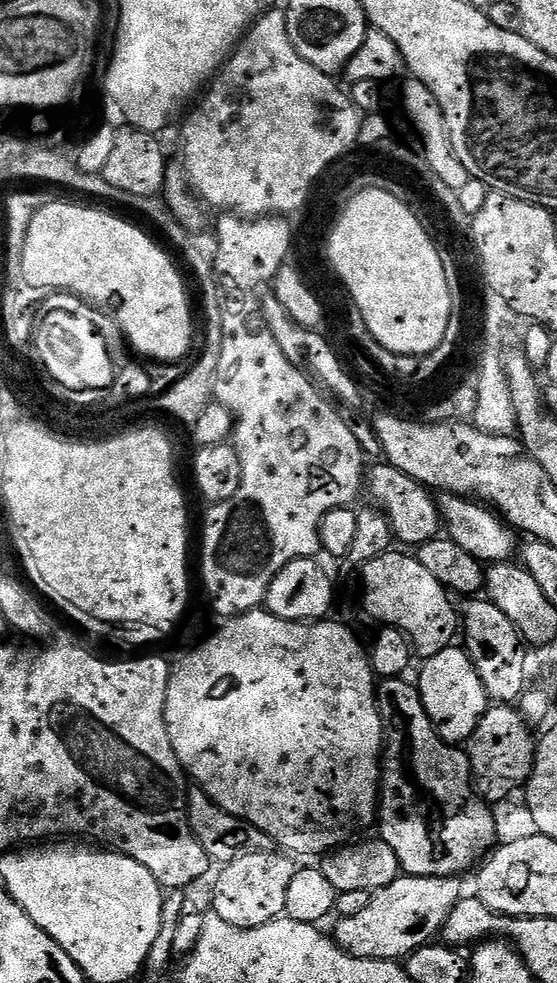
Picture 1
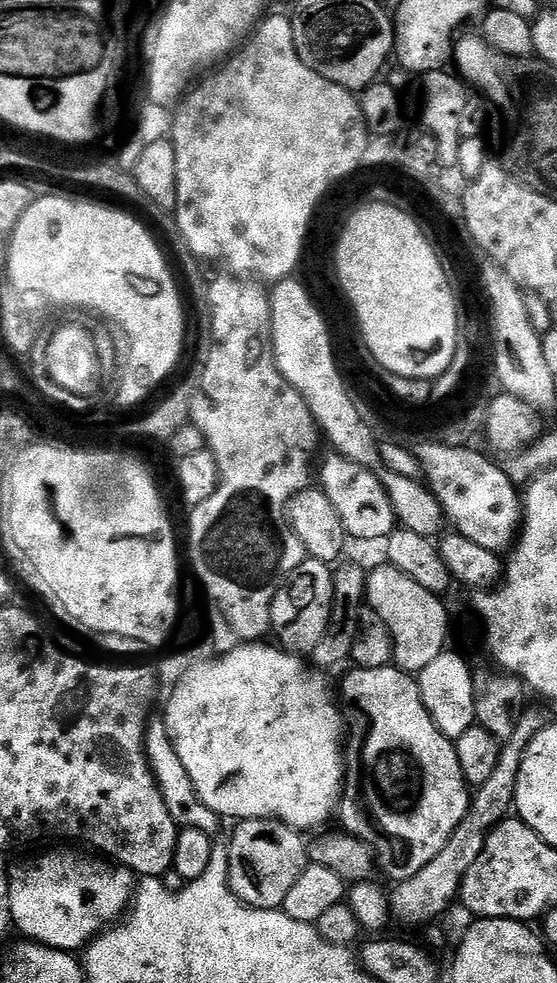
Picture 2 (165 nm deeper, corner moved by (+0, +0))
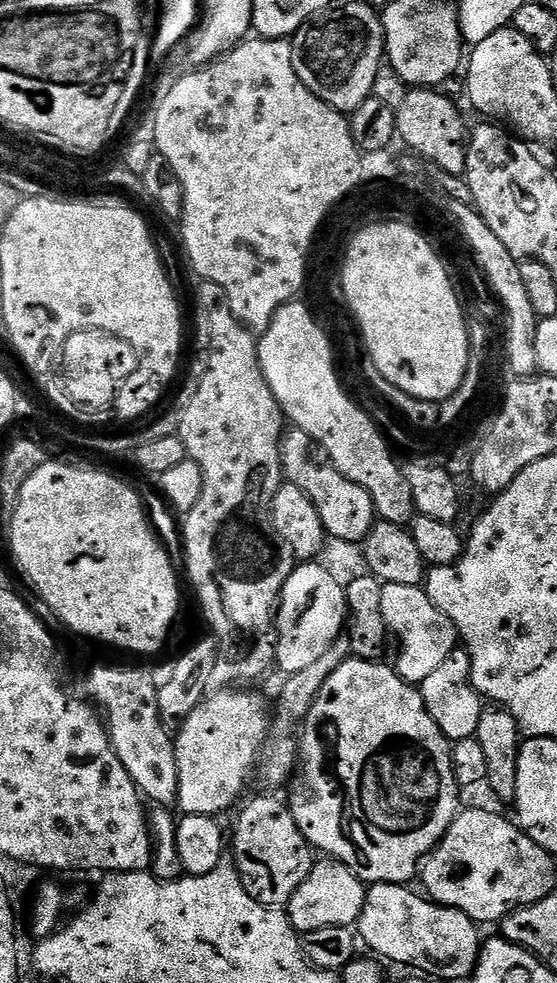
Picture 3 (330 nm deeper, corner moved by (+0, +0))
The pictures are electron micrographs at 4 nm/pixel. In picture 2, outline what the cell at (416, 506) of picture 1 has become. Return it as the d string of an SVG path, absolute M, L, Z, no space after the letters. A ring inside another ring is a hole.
M339 454L331 455L325 458L321 468L319 465L318 480L320 476L320 482L318 484L325 496L330 498L334 508L338 510L338 516L342 520L342 526L347 535L354 539L391 536L397 531L398 521L392 500L388 496L388 491L384 489L383 479L371 468L348 460Z

